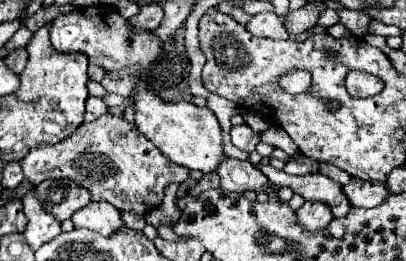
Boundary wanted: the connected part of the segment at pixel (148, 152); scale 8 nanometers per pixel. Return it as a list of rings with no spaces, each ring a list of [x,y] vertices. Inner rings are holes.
[[[102,115],[92,123],[82,123],[76,133],[54,145],[38,145],[22,159],[24,177],[38,185],[44,179],[62,179],[68,177],[78,185],[86,185],[92,193],[92,201],[106,199],[118,211],[130,211],[144,215],[150,209],[158,207],[164,199],[164,187],[172,181],[182,183],[188,179],[188,169],[174,165],[168,157],[162,155],[142,133],[138,133],[134,123],[128,123],[124,117]]]

